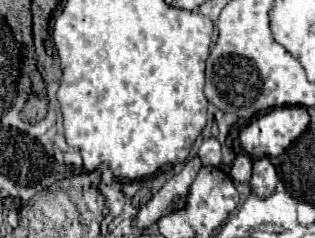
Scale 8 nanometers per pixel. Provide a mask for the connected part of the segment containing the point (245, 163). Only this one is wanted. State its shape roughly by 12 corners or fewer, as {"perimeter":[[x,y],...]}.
{"perimeter":[[239,153],[229,177],[235,183],[247,183],[253,159]]}

